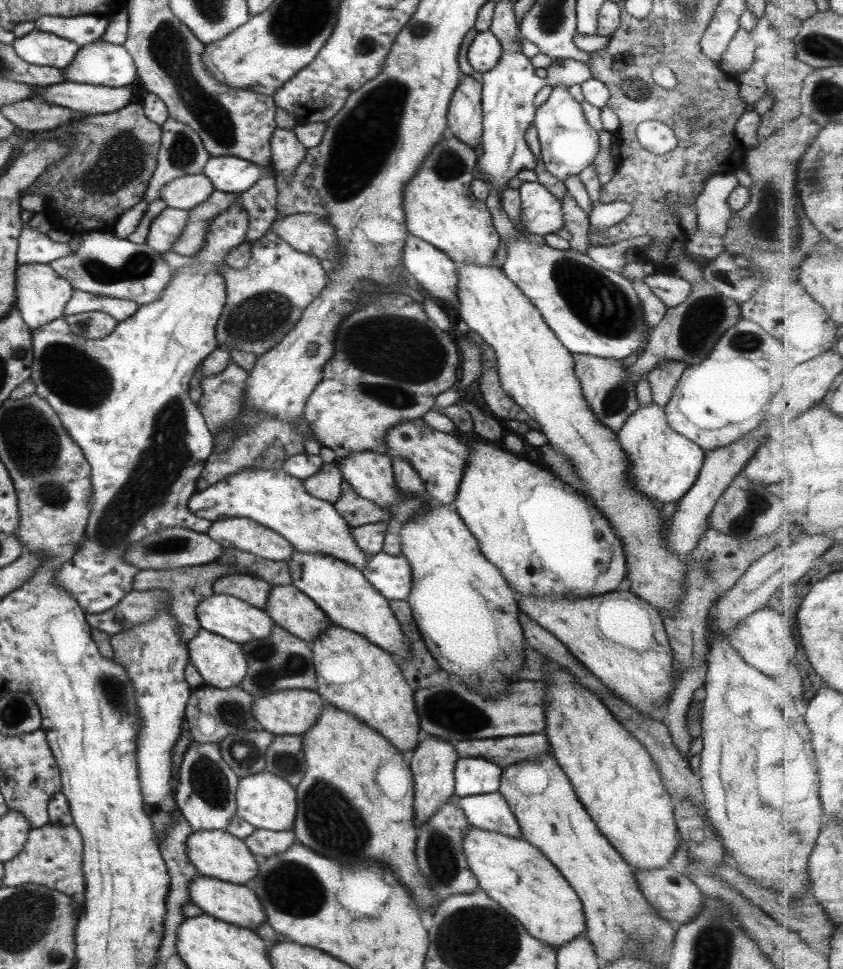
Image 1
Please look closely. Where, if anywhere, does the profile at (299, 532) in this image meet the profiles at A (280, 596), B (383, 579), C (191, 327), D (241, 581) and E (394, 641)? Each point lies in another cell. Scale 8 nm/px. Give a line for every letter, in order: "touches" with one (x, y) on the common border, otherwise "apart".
A: apart
B: touches (364, 564)
C: touches (192, 513)
D: apart
E: touches (332, 556)

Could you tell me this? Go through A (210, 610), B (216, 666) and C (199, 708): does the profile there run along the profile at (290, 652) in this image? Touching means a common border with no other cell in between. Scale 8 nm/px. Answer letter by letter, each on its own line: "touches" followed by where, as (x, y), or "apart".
A: touches (259, 638)
B: touches (246, 664)
C: touches (245, 692)

